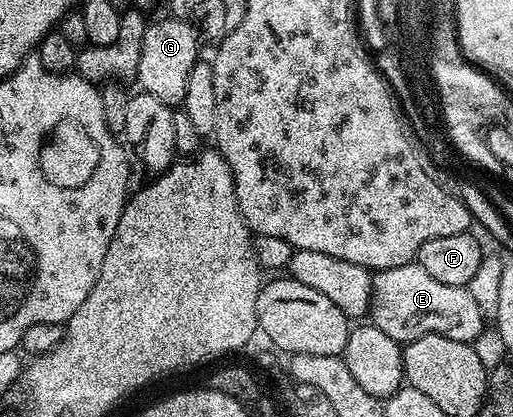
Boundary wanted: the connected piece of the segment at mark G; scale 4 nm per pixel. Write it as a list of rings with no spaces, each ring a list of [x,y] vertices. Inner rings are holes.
[[[166,16],[160,22],[146,27],[143,39],[139,41],[141,57],[138,60],[136,81],[140,82],[142,91],[157,96],[159,100],[170,106],[177,106],[184,98],[187,78],[193,65],[199,60],[200,35],[194,26],[182,22],[174,16]]]

